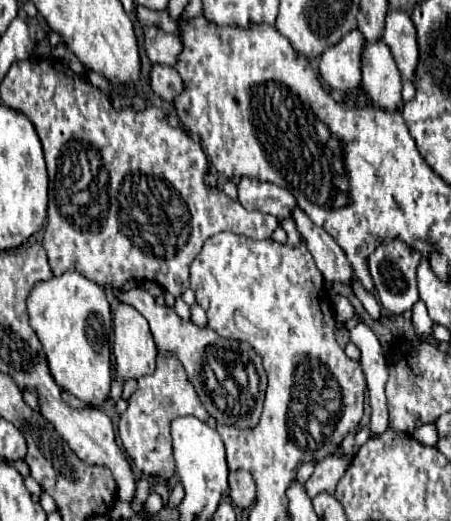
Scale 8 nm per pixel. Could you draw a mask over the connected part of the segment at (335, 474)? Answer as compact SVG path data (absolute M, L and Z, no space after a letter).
M332 455L332 457L318 461L312 477L304 483L306 495L310 499L316 497L318 493L330 493L332 495L340 477L344 475L344 469L348 469L348 461L342 459L340 455Z

